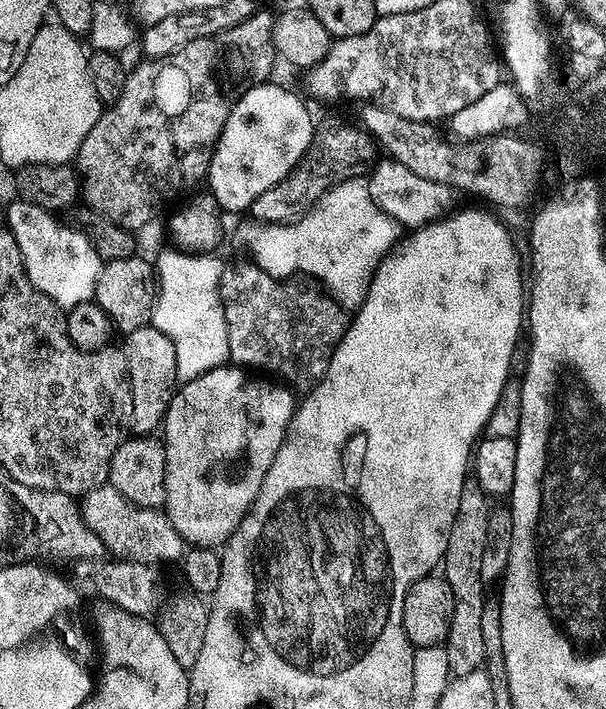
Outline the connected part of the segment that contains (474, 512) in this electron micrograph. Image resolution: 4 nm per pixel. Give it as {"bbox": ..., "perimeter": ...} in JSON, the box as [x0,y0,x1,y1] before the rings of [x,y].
{"bbox":[442,482,490,677],"perimeter":[[[472,482],[465,483],[462,498],[458,502],[458,514],[454,518],[454,526],[450,530],[450,538],[442,561],[442,575],[450,582],[456,599],[454,618],[446,641],[449,670],[453,677],[479,672],[485,663],[481,619],[486,601],[484,594],[486,566],[482,562],[482,554],[488,545],[489,515],[490,503],[488,504],[487,498],[484,497],[483,490]]]}

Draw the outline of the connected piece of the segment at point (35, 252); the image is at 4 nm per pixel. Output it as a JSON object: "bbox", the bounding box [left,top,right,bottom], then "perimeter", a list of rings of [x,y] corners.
{"bbox":[7,198,105,310],"perimeter":[[[23,198],[13,199],[7,207],[7,227],[18,242],[24,268],[36,289],[65,310],[92,300],[96,295],[100,271],[104,269],[105,261],[92,243],[91,235],[84,233],[83,236],[78,229],[67,228],[62,221],[52,217],[55,215],[49,209]]]}

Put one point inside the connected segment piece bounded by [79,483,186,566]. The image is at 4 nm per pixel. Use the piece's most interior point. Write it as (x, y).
(145, 535)

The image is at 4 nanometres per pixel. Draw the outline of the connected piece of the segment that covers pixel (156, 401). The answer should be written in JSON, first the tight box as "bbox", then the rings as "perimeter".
{"bbox":[122,326,178,434],"perimeter":[[[145,326],[127,333],[122,351],[128,356],[128,369],[132,382],[134,398],[134,414],[132,415],[132,432],[136,434],[152,434],[163,425],[164,416],[173,396],[178,391],[176,375],[176,351],[174,342],[162,334],[162,330]]]}

